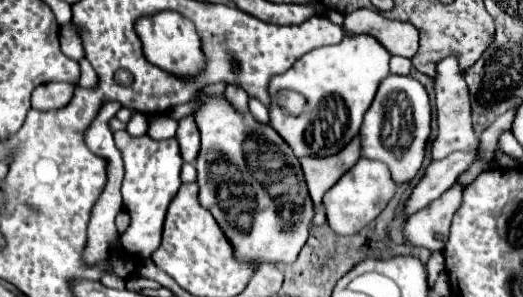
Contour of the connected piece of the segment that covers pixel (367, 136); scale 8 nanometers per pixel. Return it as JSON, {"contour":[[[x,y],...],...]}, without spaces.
{"contour":[[[387,76],[361,126],[361,154],[385,162],[397,186],[413,180],[425,156],[425,142],[431,134],[431,106],[425,88],[411,76]]]}

